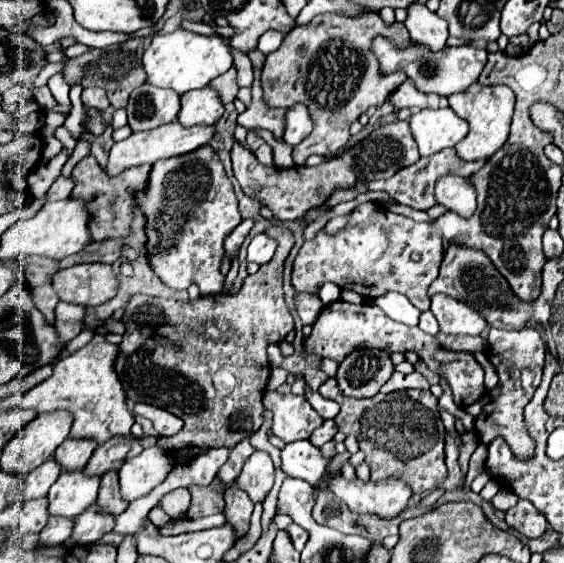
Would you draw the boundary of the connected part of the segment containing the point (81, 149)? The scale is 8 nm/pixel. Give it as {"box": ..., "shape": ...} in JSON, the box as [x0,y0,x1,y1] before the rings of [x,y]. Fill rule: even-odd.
{"box":[62,139,90,175],"shape":[[[82,139],[78,140],[70,159],[68,159],[68,163],[62,168],[62,175],[71,175],[75,165],[89,153],[90,143]]]}

